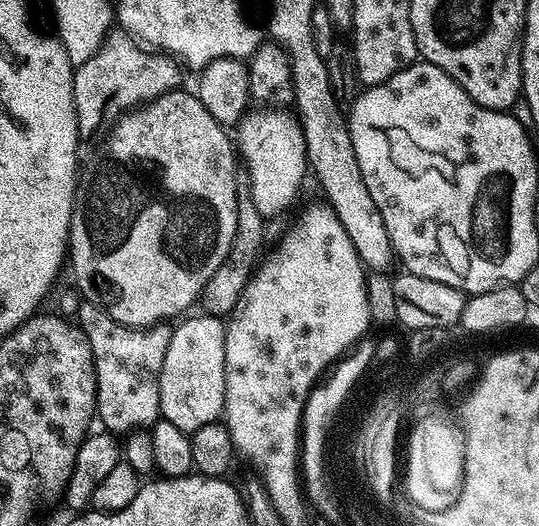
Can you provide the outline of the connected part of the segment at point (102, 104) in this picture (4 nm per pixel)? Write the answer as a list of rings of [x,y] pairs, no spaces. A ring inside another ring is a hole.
[[[109,35],[94,58],[75,65],[72,73],[72,97],[81,133],[96,132],[99,128],[107,129],[125,112],[181,87],[181,65],[173,57],[141,46],[131,35],[116,35]]]

